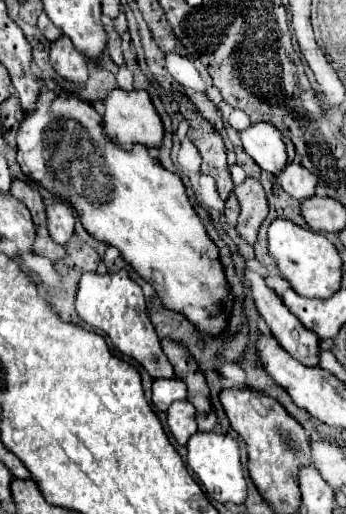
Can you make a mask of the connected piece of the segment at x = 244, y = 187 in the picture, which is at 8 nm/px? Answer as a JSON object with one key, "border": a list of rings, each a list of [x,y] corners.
{"border":[[[246,178],[244,184],[234,186],[234,194],[240,202],[240,216],[238,216],[236,232],[248,244],[254,244],[258,228],[268,214],[266,194],[262,192],[262,184],[254,182],[252,178]]]}

